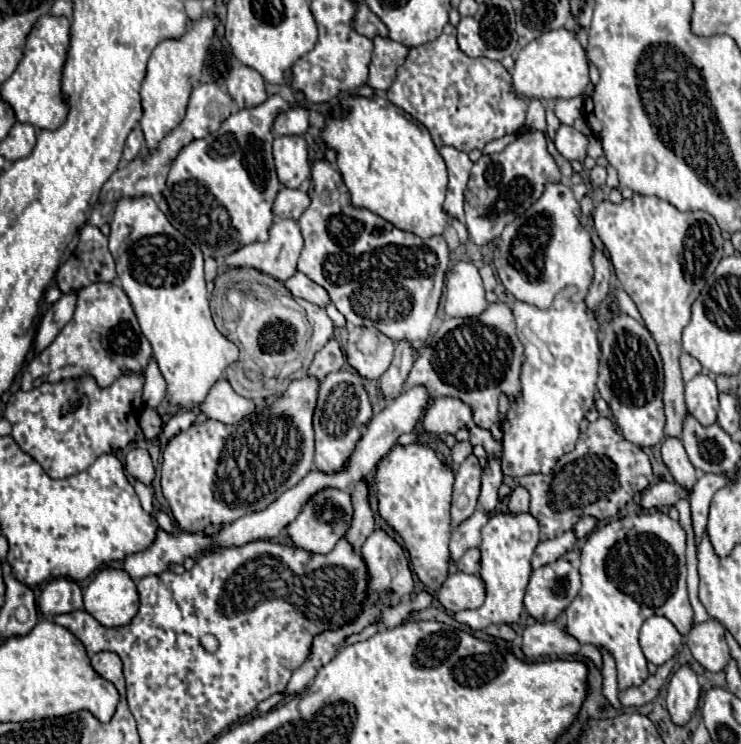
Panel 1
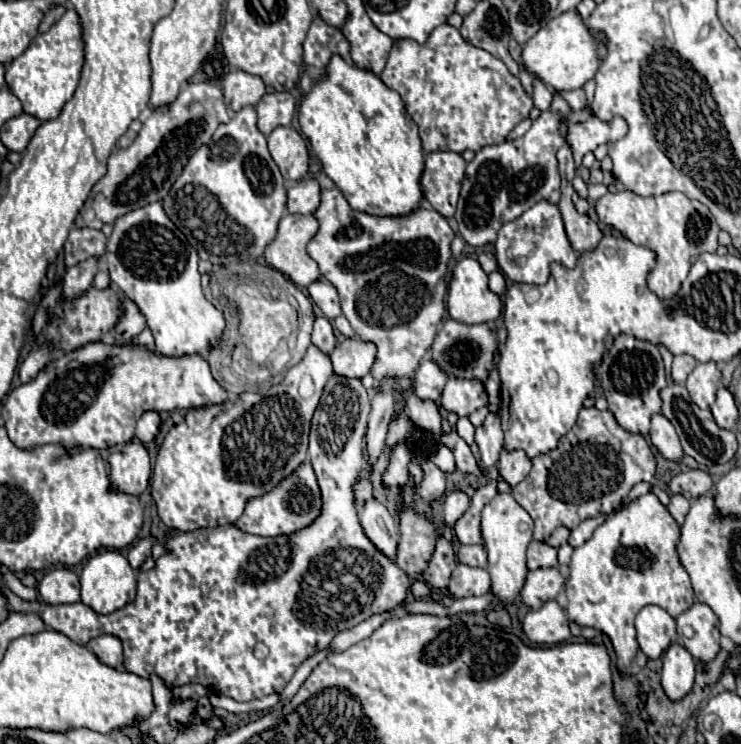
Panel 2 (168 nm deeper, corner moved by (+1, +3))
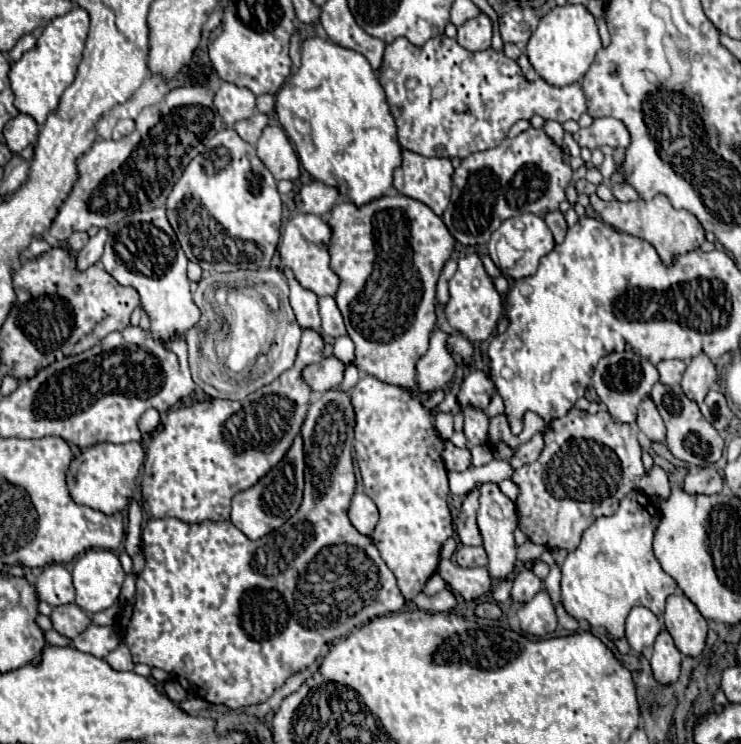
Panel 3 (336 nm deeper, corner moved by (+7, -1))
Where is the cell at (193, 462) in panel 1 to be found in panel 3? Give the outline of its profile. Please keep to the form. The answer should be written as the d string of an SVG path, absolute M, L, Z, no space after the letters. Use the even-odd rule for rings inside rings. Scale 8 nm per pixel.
M303 330L295 366L273 384L237 402L203 400L171 410L145 456L143 500L149 504L151 518L177 518L187 524L229 520L233 496L255 486L277 466L301 432L313 392L301 382L301 370L321 360L323 338L313 330Z

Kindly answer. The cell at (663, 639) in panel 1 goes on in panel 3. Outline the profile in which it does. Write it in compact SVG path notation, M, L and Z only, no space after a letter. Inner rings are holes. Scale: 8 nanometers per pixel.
M645 606L633 608L627 616L625 638L635 652L643 652L643 648L653 646L653 638L663 630L659 618Z

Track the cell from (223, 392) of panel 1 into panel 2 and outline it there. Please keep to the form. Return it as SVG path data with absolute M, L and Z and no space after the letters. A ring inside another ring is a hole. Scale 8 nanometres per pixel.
M93 342L79 350L67 352L47 364L33 382L13 388L3 402L1 416L5 418L5 428L9 438L19 446L41 446L41 444L63 444L107 450L115 444L125 444L135 438L135 424L147 410L189 410L205 404L225 402L225 390L211 376L209 364L199 354L187 356L161 356L143 348L141 344L103 344Z

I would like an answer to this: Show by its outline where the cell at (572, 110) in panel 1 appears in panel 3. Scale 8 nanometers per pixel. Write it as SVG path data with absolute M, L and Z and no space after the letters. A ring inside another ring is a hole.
M529 128L517 138L505 138L497 148L471 154L461 162L453 174L453 196L443 212L443 222L459 244L487 244L497 226L511 216L531 212L543 218L547 212L557 210L565 200L571 174L563 150L543 128Z

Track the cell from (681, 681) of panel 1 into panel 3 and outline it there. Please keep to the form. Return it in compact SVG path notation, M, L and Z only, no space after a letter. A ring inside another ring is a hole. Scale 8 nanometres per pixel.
M663 630L655 640L653 656L651 656L651 668L657 682L677 682L681 674L681 656L683 654L673 644L669 632Z

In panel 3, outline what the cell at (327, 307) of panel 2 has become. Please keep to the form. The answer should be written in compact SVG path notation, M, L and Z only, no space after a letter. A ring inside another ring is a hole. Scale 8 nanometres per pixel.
M331 296L319 298L319 314L321 314L321 322L323 322L321 328L325 334L329 334L333 338L347 334L345 324L343 324L343 316L341 316L341 312Z

